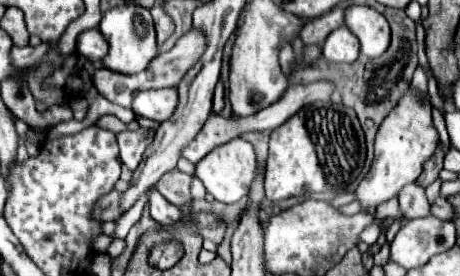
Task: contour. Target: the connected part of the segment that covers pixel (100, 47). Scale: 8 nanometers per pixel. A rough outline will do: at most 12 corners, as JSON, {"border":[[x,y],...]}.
{"border":[[99,29],[77,37],[77,51],[89,61],[107,55],[107,41]]}

